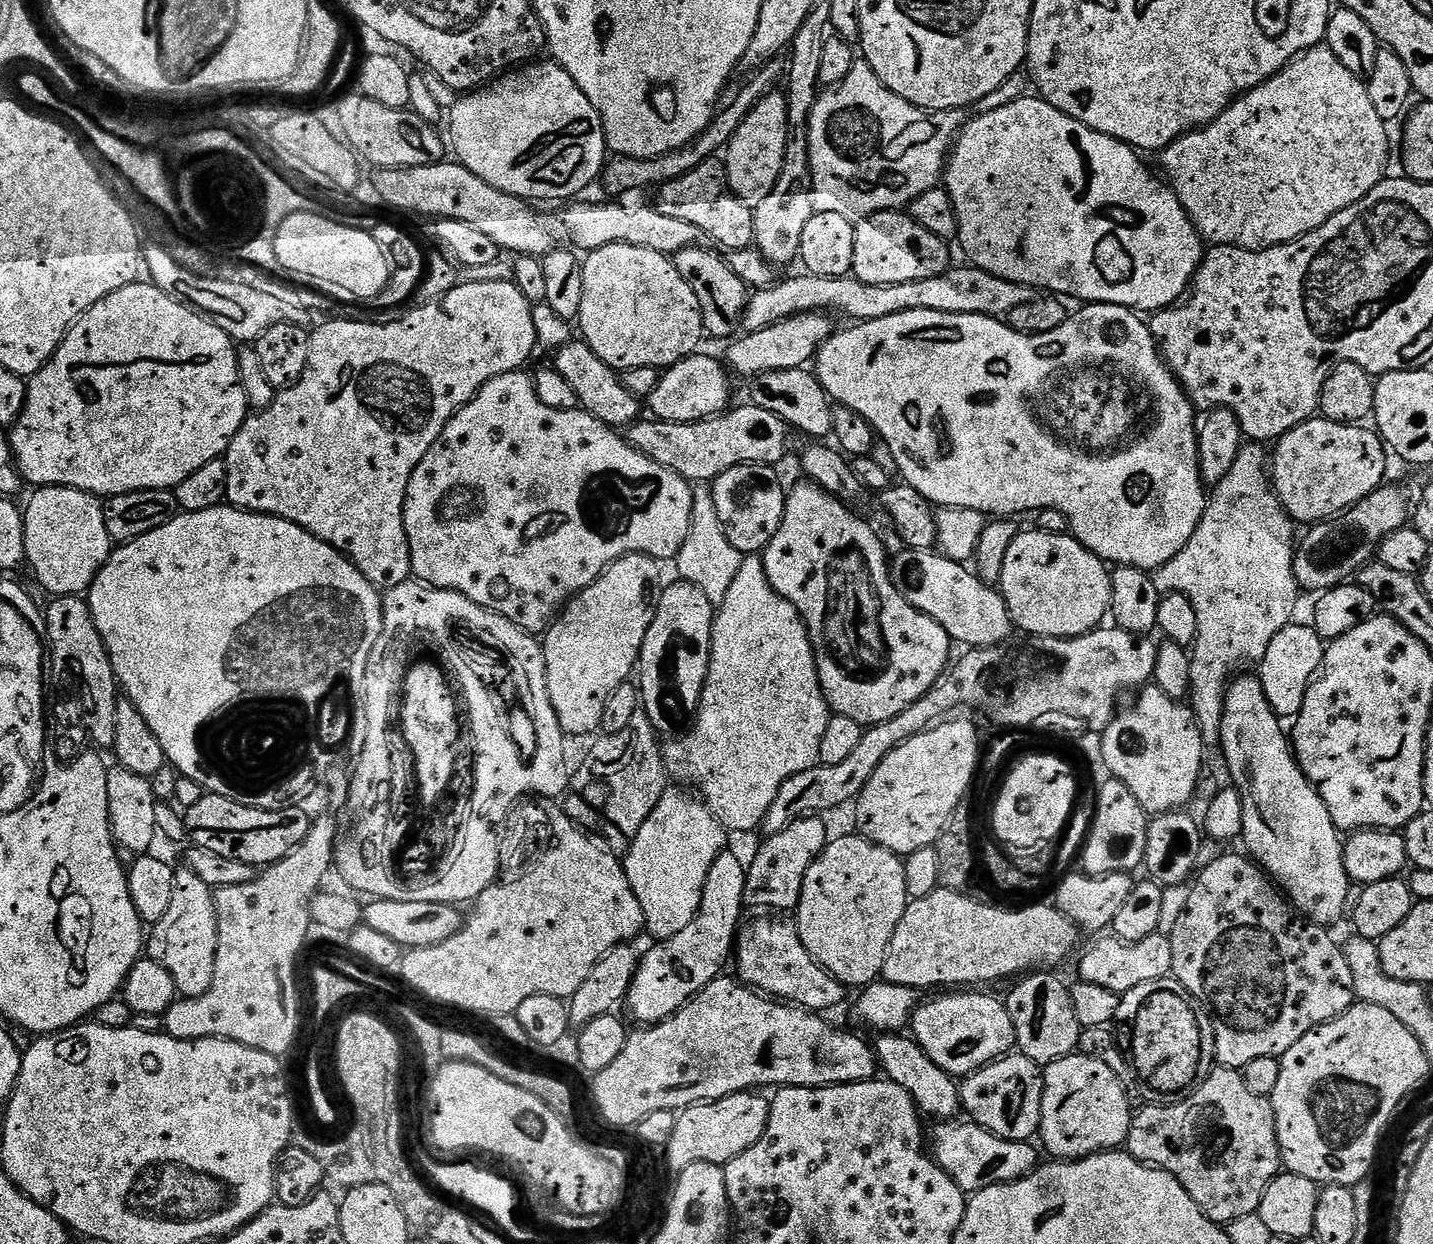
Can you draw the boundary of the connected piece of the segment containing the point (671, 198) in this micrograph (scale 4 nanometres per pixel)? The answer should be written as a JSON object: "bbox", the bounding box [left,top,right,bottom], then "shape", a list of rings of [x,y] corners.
{"bbox":[654,158,756,253],"shape":[[[713,158],[694,166],[690,174],[682,174],[682,178],[659,185],[656,194],[654,206],[659,212],[682,222],[690,222],[690,226],[698,226],[705,238],[713,240],[711,243],[717,249],[729,253],[753,247],[756,238],[753,205],[734,194],[728,181],[728,166],[723,159]]]}

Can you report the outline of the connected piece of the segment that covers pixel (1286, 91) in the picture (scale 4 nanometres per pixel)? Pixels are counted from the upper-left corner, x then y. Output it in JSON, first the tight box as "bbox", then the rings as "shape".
{"bbox":[1162,43,1389,252],"shape":[[[1327,43],[1317,44],[1309,52],[1301,52],[1278,75],[1271,76],[1254,90],[1245,92],[1243,96],[1237,98],[1219,118],[1211,120],[1195,132],[1179,136],[1162,153],[1165,172],[1163,175],[1171,188],[1175,190],[1176,196],[1186,210],[1186,214],[1191,218],[1196,231],[1209,245],[1229,244],[1235,248],[1261,252],[1264,248],[1273,248],[1318,230],[1318,226],[1334,218],[1334,214],[1366,198],[1366,194],[1370,194],[1370,190],[1374,190],[1374,186],[1378,186],[1386,176],[1384,167],[1388,164],[1388,128],[1389,125],[1382,118],[1378,118],[1378,113],[1374,111],[1374,106],[1370,103],[1367,83],[1361,77],[1350,74],[1350,70],[1346,70],[1346,66],[1338,62],[1334,50],[1330,50]]]}

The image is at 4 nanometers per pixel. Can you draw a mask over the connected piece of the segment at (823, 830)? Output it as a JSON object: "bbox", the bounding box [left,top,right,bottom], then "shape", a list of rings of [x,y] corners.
{"bbox":[744,815,830,914],"shape":[[[819,815],[803,816],[761,843],[745,878],[744,903],[749,909],[769,908],[772,914],[788,914],[797,908],[806,874],[830,842],[828,828],[820,820],[823,819]]]}

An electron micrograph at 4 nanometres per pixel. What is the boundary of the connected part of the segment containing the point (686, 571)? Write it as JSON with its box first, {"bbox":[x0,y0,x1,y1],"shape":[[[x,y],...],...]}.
{"bbox":[674,486,744,606],"shape":[[[700,486],[692,493],[692,521],[686,534],[686,542],[674,558],[674,565],[680,571],[679,579],[685,584],[698,586],[706,598],[710,598],[713,606],[719,606],[726,598],[726,590],[730,590],[730,582],[738,575],[738,566],[742,566],[744,556],[734,546],[730,546],[730,538],[726,538],[726,530],[722,530],[722,522],[718,522],[718,510],[714,507],[712,489]]]}

